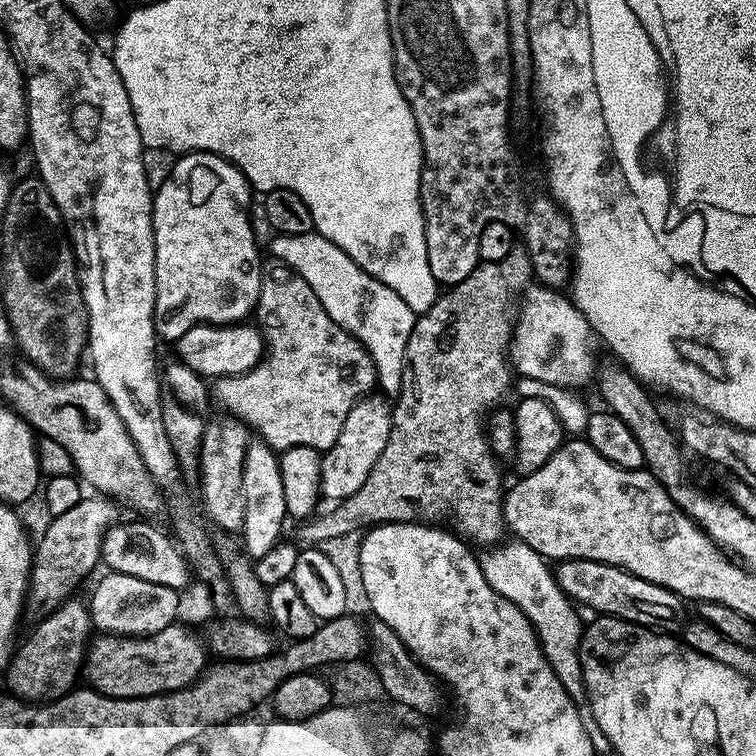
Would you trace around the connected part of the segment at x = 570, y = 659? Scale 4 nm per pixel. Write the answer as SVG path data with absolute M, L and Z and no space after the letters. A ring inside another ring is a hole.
M515 538L505 539L481 551L478 559L482 574L486 574L486 582L490 582L490 586L502 598L514 602L514 606L518 606L518 610L522 610L522 614L526 614L526 618L534 626L543 652L563 688L573 699L583 699L586 693L584 672L581 669L580 640L584 628L576 613L577 605L558 586L555 571L550 567L549 561L538 554L538 550Z

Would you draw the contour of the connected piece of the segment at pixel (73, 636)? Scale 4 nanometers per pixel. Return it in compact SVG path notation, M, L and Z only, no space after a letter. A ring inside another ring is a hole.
M69 598L59 604L48 616L35 625L36 628L13 651L8 662L7 691L29 702L47 702L65 696L77 687L82 676L84 657L88 655L90 637L93 635L92 616L82 599Z

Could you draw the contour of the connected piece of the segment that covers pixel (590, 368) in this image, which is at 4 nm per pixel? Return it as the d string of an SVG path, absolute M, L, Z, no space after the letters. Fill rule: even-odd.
M539 282L528 285L518 305L518 323L510 345L511 363L521 377L538 379L569 390L576 390L579 384L588 384L591 380L593 383L598 372L596 344L598 345L598 337L593 332L590 322L576 309L575 304L563 291L547 288Z

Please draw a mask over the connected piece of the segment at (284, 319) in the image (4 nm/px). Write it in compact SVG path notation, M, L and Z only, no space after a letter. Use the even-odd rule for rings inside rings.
M273 263L269 272L263 273L260 281L260 299L254 309L254 320L264 337L265 354L249 372L240 376L222 376L211 385L210 396L225 408L233 420L247 426L259 439L270 445L275 452L282 453L294 446L313 446L312 424L320 428L329 424L333 433L342 430L346 414L365 396L377 387L376 367L368 359L368 351L345 328L338 326L330 314L318 302L314 290L308 283L283 264Z

